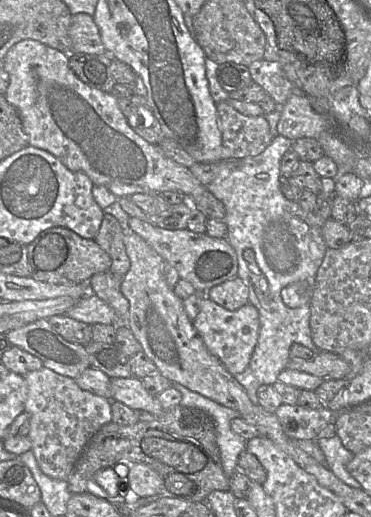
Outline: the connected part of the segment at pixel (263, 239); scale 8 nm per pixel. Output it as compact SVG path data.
M280 107L264 116L274 136L268 147L257 156L241 159L231 173L220 174L206 185L206 189L224 204L223 221L228 228L226 239L237 255L237 276L248 288L249 304L259 313L258 343L248 367L234 376L254 404L259 404L257 390L260 386L278 381L278 375L290 360L289 351L294 343L315 353L325 352L319 351L312 341L310 304L290 308L281 298L282 289L288 285L314 283L328 249L322 237L325 220L313 212L304 211L298 202L288 200L282 193L280 161L292 149L293 141L277 132Z

